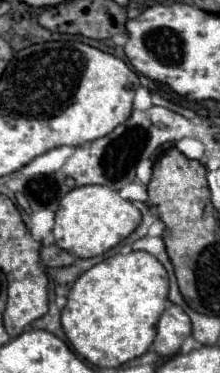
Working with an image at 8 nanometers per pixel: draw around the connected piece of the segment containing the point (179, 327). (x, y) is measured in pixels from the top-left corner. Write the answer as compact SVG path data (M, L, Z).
M169 305L159 319L153 349L163 357L171 357L179 351L179 347L189 335L191 335L191 321L187 313L179 305Z

